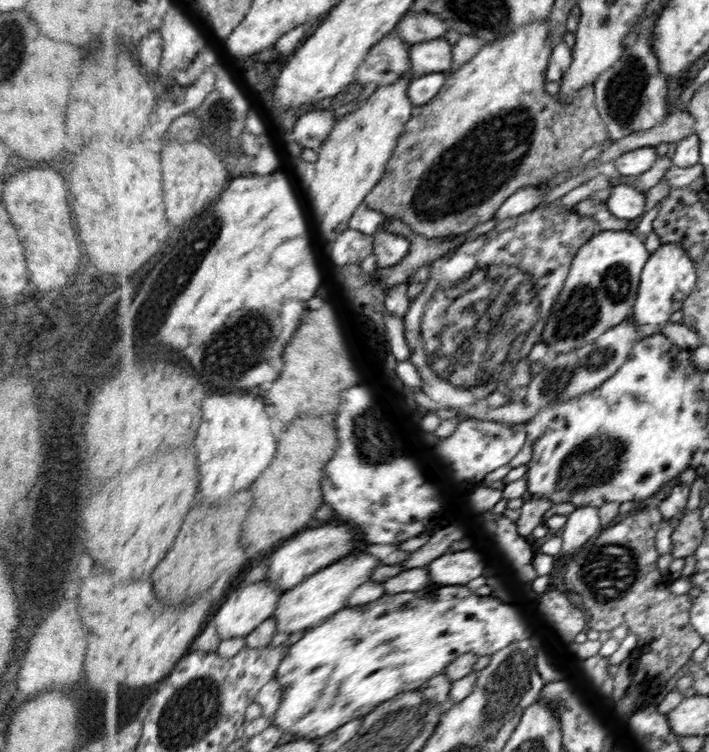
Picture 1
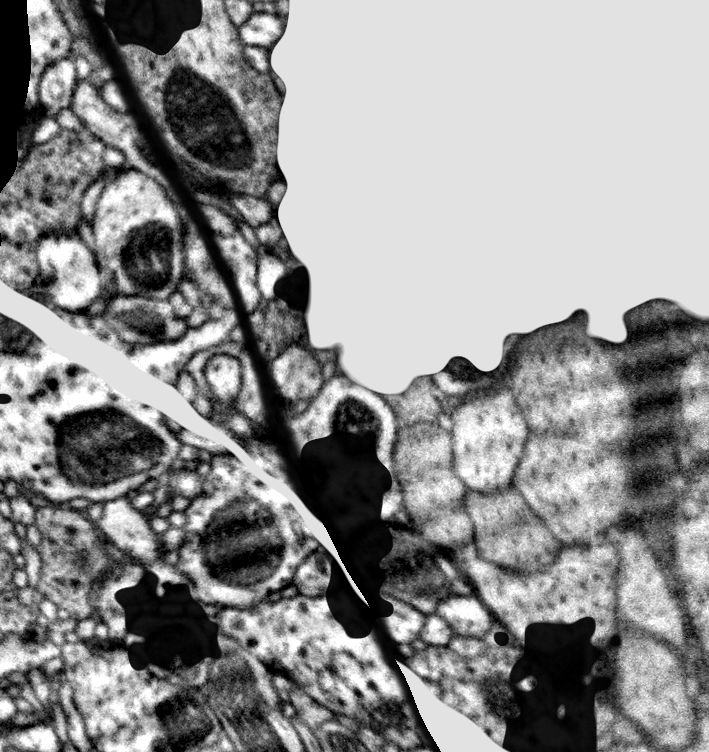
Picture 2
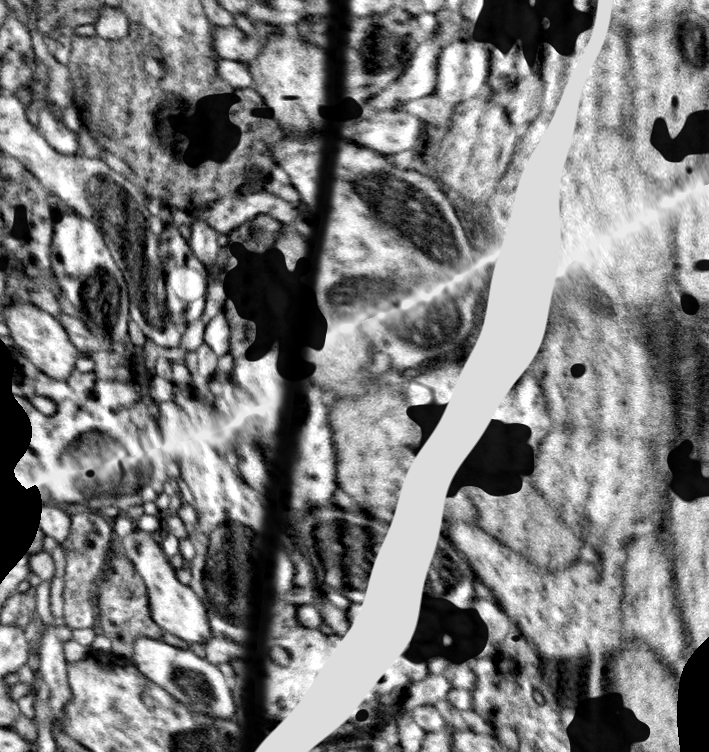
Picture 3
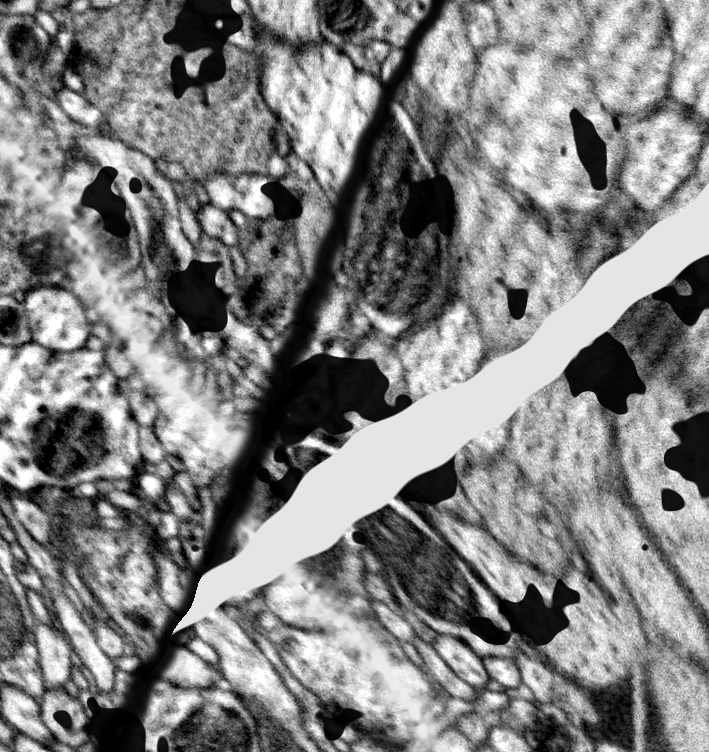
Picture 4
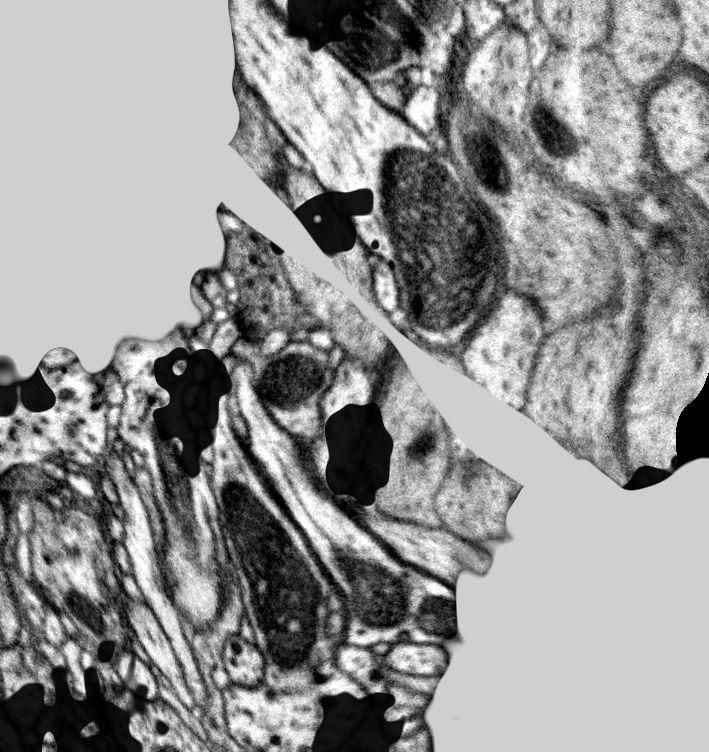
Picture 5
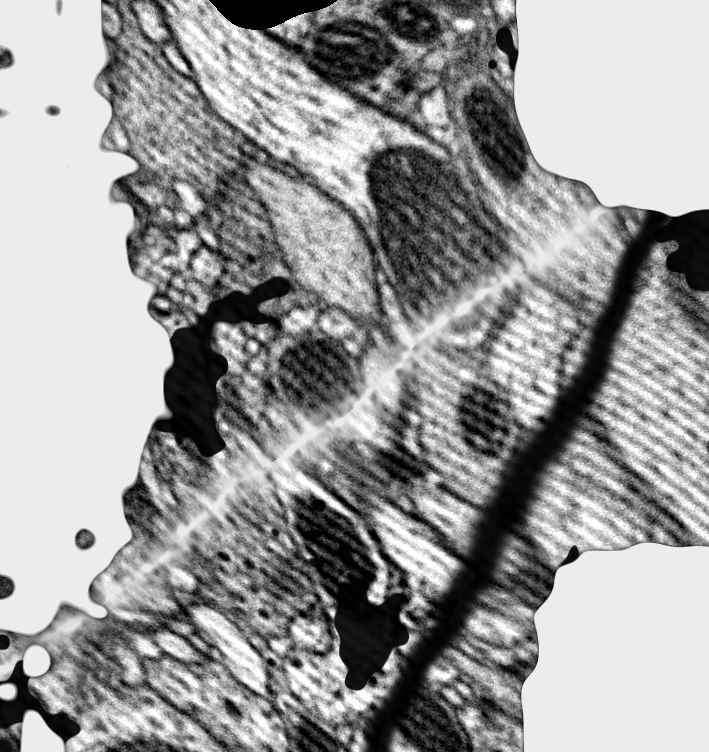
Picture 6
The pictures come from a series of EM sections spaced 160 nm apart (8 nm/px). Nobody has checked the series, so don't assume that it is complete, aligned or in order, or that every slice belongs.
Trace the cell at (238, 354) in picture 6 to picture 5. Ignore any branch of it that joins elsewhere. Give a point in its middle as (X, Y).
(296, 712)

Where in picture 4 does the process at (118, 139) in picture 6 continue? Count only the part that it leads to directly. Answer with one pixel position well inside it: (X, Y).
(72, 103)

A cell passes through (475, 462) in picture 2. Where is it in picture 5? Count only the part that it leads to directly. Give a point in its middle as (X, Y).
(502, 353)

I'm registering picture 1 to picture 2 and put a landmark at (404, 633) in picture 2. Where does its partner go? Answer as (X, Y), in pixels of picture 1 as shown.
(288, 629)

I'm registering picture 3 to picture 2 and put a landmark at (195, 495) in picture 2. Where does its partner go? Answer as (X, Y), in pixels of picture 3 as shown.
(191, 528)

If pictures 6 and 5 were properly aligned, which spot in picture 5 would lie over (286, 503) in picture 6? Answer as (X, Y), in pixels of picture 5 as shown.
(222, 498)

